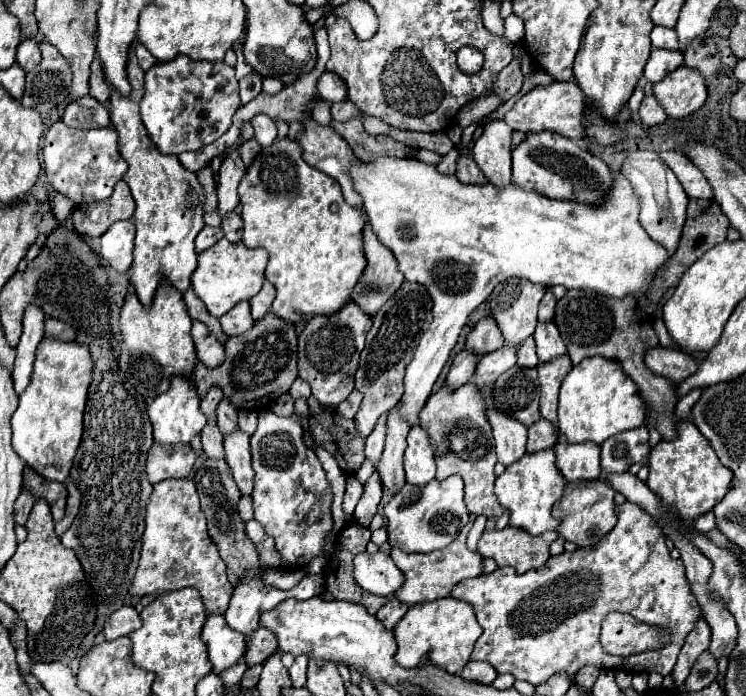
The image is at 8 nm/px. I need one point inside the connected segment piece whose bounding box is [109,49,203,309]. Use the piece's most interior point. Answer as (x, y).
(169, 199)

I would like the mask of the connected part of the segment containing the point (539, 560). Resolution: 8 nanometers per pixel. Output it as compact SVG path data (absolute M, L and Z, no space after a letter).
M487 519L487 527L477 543L477 549L483 557L491 557L499 567L511 565L519 575L541 567L549 559L549 545L559 537L557 531L547 531L539 537L531 537L529 533L505 527L495 529L496 519Z

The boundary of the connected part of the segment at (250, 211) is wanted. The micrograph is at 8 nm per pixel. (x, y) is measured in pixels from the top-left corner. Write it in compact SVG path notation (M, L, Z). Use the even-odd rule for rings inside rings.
M277 139L271 147L265 147L261 155L247 169L239 185L239 197L243 205L243 243L251 249L265 247L269 253L269 263L265 269L265 277L275 285L277 297L273 301L271 311L287 321L289 325L309 323L311 317L337 313L347 301L351 301L351 289L357 285L363 269L367 265L363 253L363 229L365 229L365 213L347 205L339 183L309 167L301 159L301 149L291 139Z

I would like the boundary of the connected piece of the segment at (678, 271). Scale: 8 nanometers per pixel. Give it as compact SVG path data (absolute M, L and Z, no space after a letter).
M689 199L687 219L685 219L685 225L683 225L683 233L681 233L681 241L679 241L679 247L677 247L677 253L667 261L667 265L659 273L659 279L653 283L651 301L657 303L661 299L661 295L665 293L665 289L677 287L681 277L683 277L683 273L697 259L701 259L713 245L719 245L719 243L723 243L727 239L727 229L729 229L729 221L721 213L721 209L719 209L719 205L715 201L711 201L711 199Z

